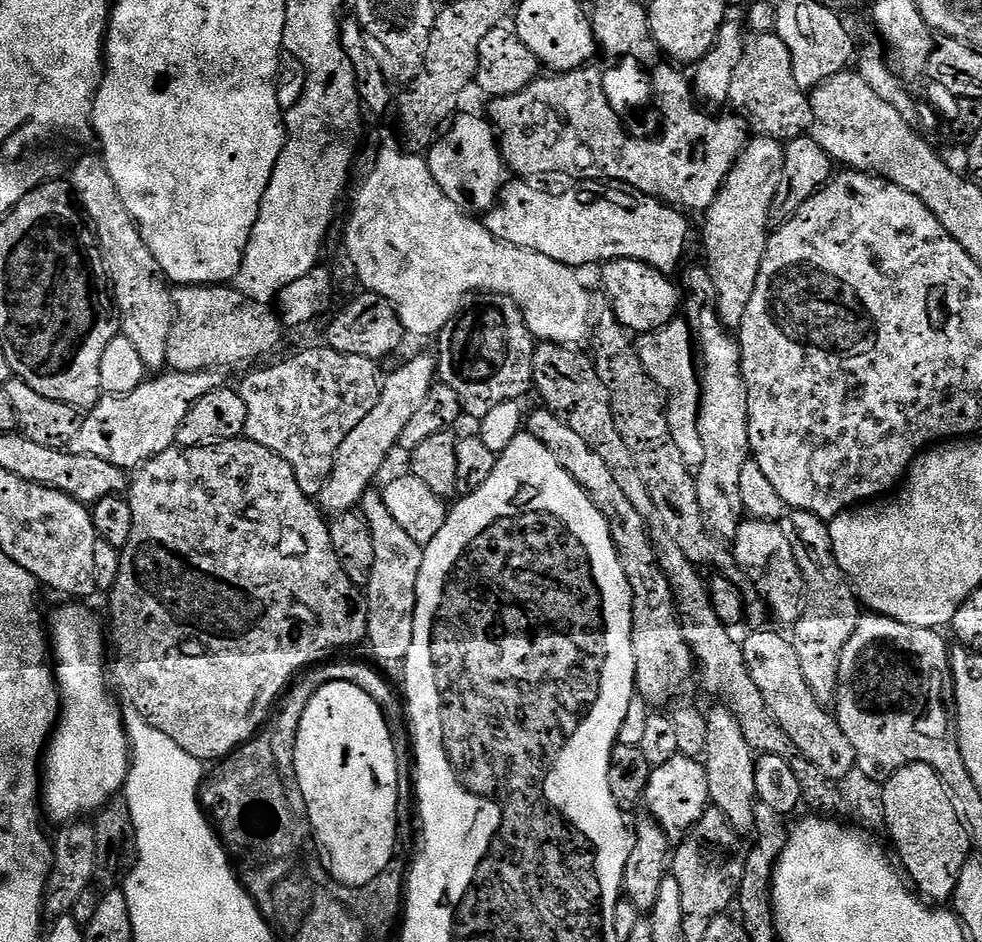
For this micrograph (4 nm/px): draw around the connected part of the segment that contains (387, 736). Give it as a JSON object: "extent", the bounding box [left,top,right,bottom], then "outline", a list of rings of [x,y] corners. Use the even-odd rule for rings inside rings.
{"extent":[294,682,402,888],"outline":[[[330,682],[326,686],[322,686],[318,690],[318,694],[314,694],[314,698],[310,698],[310,702],[300,719],[296,749],[294,750],[294,770],[298,778],[298,786],[302,790],[302,798],[306,798],[306,810],[312,823],[315,840],[326,853],[326,860],[330,865],[333,879],[337,880],[339,884],[346,885],[347,888],[367,888],[370,882],[374,882],[378,877],[383,876],[384,871],[388,869],[390,862],[397,855],[396,811],[400,808],[400,772],[402,772],[388,723],[380,707],[374,702],[374,698],[370,698],[370,694],[366,694],[366,690],[362,690],[350,682]]]}

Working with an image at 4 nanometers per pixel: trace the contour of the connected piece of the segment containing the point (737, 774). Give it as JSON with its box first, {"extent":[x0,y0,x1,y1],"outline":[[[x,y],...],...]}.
{"extent":[706,706,757,833],"outline":[[[716,706],[717,708],[707,709],[708,725],[706,726],[706,767],[708,769],[708,798],[709,801],[723,812],[724,817],[732,823],[733,829],[737,833],[751,833],[756,827],[754,810],[757,806],[756,787],[754,786],[754,770],[756,769],[757,757],[754,755],[754,749],[750,742],[746,742],[746,734],[742,732],[742,726],[738,726],[738,718],[729,708]]]}

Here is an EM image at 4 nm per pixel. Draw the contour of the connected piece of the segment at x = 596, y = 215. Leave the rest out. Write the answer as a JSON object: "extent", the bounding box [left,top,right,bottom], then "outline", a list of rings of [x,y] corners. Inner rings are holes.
{"extent":[482,178,689,274],"outline":[[[516,178],[513,181],[513,184],[508,182],[501,187],[496,205],[482,220],[488,227],[488,232],[502,242],[546,254],[546,258],[554,258],[554,262],[567,264],[573,270],[581,270],[587,264],[600,266],[610,260],[641,260],[654,266],[659,272],[672,274],[676,267],[679,269],[685,263],[683,260],[684,251],[688,248],[689,217],[679,207],[669,206],[657,197],[646,196],[643,192],[637,196],[628,196],[628,192],[604,192],[604,182],[589,183],[588,192],[580,192],[577,196],[572,192],[556,196],[534,188],[530,185],[533,183],[527,179]]]}

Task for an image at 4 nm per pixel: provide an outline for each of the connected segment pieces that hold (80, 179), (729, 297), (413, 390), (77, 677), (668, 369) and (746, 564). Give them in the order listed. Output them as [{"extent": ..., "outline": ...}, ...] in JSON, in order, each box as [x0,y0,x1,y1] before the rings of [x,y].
[{"extent":[70,155,176,374],"outline":[[[81,155],[70,169],[70,183],[80,207],[84,209],[93,228],[96,241],[104,254],[104,266],[114,289],[114,303],[123,336],[130,338],[142,357],[145,369],[156,374],[167,365],[172,324],[176,320],[176,304],[172,301],[173,289],[166,279],[154,254],[146,246],[140,227],[134,222],[126,202],[114,186],[114,178],[104,164],[103,155]]]},{"extent":[703,134,785,329],"outline":[[[763,134],[749,139],[745,149],[736,160],[728,181],[718,189],[712,204],[703,213],[704,252],[708,255],[706,267],[714,282],[716,309],[720,319],[729,329],[739,329],[744,321],[746,306],[754,298],[754,286],[758,286],[758,274],[766,254],[770,235],[770,202],[782,178],[785,145]]]},{"extent":[318,355,438,513],"outline":[[[435,355],[416,356],[386,376],[374,410],[370,410],[370,414],[366,414],[366,418],[362,418],[354,430],[350,430],[350,438],[346,438],[338,450],[330,478],[318,497],[319,507],[325,513],[350,512],[363,501],[373,487],[372,479],[387,462],[392,447],[395,449],[399,445],[402,430],[406,430],[406,422],[418,414],[418,406],[426,402],[426,394],[430,394],[437,380],[438,360]]]},{"extent":[42,602,132,822],"outline":[[[64,602],[64,605],[57,610],[52,616],[52,624],[50,620],[50,652],[54,657],[54,675],[56,678],[56,686],[60,690],[60,719],[56,722],[56,727],[50,737],[50,743],[46,748],[46,779],[42,784],[42,804],[54,819],[60,820],[59,822],[76,822],[84,816],[87,812],[91,814],[99,813],[100,809],[117,795],[116,792],[125,787],[128,782],[128,770],[132,763],[132,754],[130,751],[130,741],[128,738],[128,730],[126,727],[126,716],[120,708],[116,705],[114,697],[108,693],[108,676],[104,673],[104,640],[100,637],[100,624],[96,621],[96,616],[88,608],[83,608],[83,603],[80,602]]]},{"extent":[636,318,704,469],"outline":[[[677,318],[658,330],[643,333],[636,340],[636,349],[650,378],[654,378],[667,395],[670,430],[674,434],[674,442],[678,442],[678,450],[682,450],[682,458],[686,458],[686,466],[700,469],[704,461],[700,433],[700,377],[694,359],[694,337],[687,319]]]},{"extent":[734,518,806,626],"outline":[[[745,518],[740,521],[740,529],[734,537],[734,555],[740,569],[755,584],[756,591],[768,605],[771,615],[775,619],[777,616],[788,626],[795,625],[804,610],[806,593],[804,579],[794,558],[794,550],[790,548],[787,531],[779,523],[770,520]]]}]

